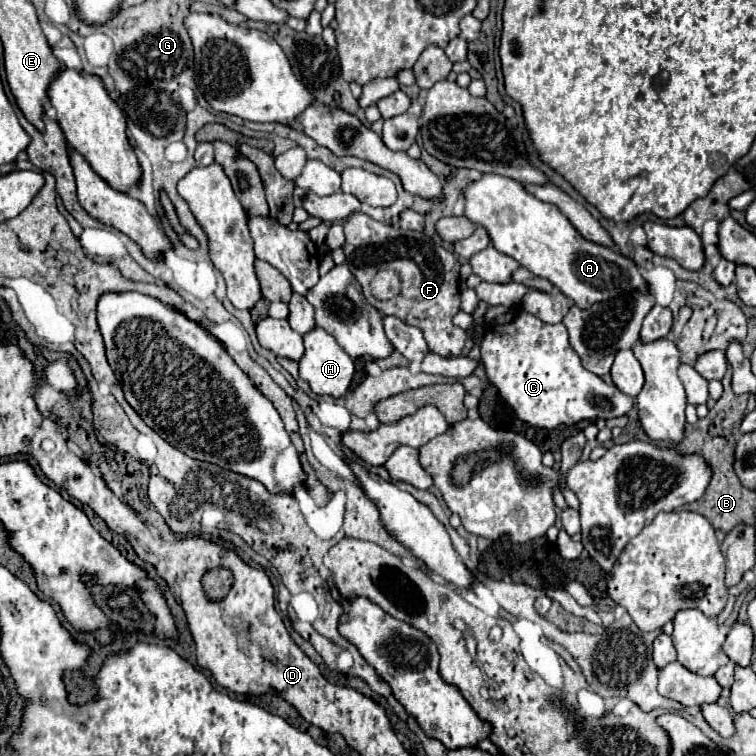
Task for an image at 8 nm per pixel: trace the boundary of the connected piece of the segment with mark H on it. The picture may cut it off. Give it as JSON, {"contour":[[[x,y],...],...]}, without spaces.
{"contour":[[[319,326],[307,332],[303,336],[303,342],[305,342],[305,354],[299,360],[299,376],[311,386],[315,394],[329,394],[333,398],[345,396],[353,380],[353,372],[355,372],[351,356],[337,344],[337,340],[327,330]]]}

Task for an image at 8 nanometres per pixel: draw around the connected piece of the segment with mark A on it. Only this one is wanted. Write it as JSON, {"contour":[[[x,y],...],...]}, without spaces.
{"contour":[[[483,174],[481,180],[469,184],[465,200],[465,216],[489,232],[495,250],[513,256],[535,276],[549,280],[581,310],[589,310],[595,302],[615,298],[615,292],[623,292],[623,288],[649,294],[649,284],[639,274],[637,264],[631,258],[585,240],[557,206],[527,194],[521,182],[507,176]]]}

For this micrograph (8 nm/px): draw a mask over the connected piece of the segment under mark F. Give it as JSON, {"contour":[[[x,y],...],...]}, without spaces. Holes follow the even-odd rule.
{"contour":[[[353,212],[345,222],[345,256],[347,266],[363,288],[365,300],[383,314],[397,316],[399,320],[417,326],[427,340],[431,352],[439,356],[459,356],[467,340],[467,332],[453,324],[453,316],[459,312],[459,260],[453,252],[429,240],[425,234],[417,234],[417,260],[415,260],[415,232],[403,230],[393,224],[383,224],[369,218],[363,212]],[[391,268],[401,276],[401,294],[391,300],[375,300],[371,296],[369,282],[377,270]]]}

